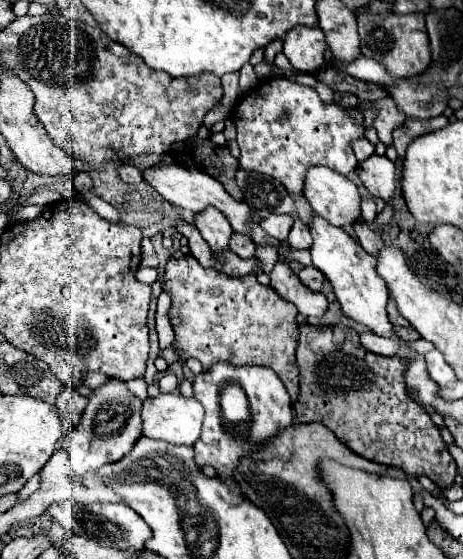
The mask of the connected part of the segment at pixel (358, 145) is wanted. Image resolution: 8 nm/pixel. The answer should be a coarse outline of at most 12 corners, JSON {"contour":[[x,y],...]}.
{"contour":[[367,138],[353,142],[357,160],[363,162],[375,152]]}

